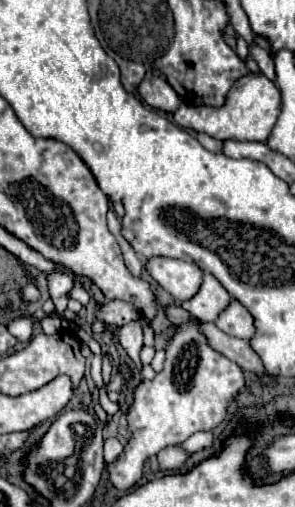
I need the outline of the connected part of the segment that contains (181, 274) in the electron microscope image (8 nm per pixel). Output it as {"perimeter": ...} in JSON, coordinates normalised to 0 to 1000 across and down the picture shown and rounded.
{"perimeter":[[[508,509],[495,533],[563,576],[590,584],[590,592],[610,596],[644,592],[685,560],[685,533],[651,517],[590,509]]]}

